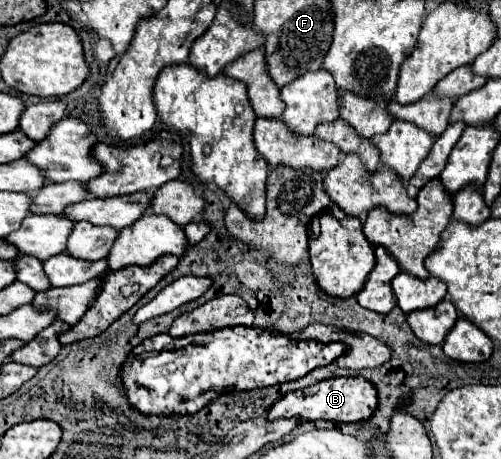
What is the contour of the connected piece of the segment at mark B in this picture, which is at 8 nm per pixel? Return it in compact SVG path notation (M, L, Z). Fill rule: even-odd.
M332 377L332 379L324 379L316 385L310 385L306 389L294 391L294 393L286 393L282 397L282 401L276 401L276 405L272 405L272 409L268 409L268 419L276 419L276 417L300 417L302 421L362 421L368 419L372 415L372 411L376 409L376 389L370 381L366 381L364 377Z

